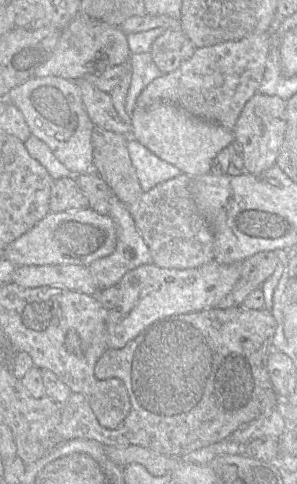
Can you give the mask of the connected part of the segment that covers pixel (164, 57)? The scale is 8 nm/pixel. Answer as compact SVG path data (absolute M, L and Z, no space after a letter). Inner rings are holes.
M166 29L153 42L151 56L163 74L176 70L195 52L195 45L181 29Z

